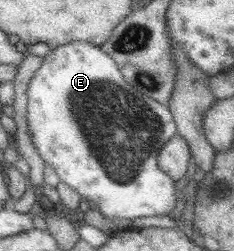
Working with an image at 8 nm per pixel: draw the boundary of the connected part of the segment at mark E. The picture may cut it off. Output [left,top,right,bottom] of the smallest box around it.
[28,42,177,219]

